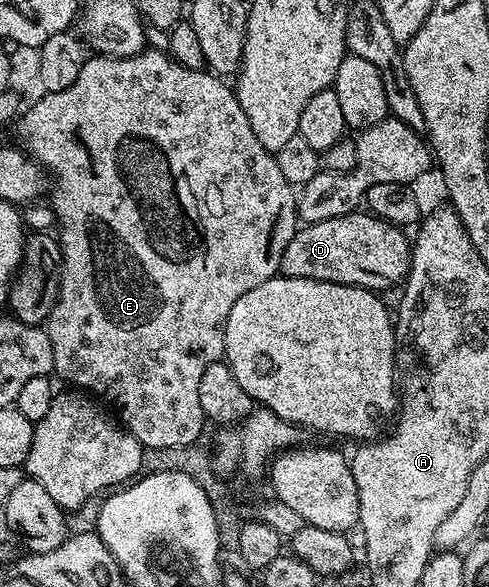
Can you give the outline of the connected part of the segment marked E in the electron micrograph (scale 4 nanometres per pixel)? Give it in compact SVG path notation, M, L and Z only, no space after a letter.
M153 48L127 58L90 56L71 87L31 101L16 122L21 149L52 179L48 205L55 212L58 231L62 229L56 234L62 249L58 299L44 323L48 340L52 340L54 374L71 382L74 385L71 387L89 392L95 399L103 398L98 400L107 407L114 406L117 421L143 447L176 448L197 443L203 437L202 425L207 425L208 420L204 408L200 408L200 379L208 367L226 353L228 312L232 312L232 304L236 304L244 292L260 288L260 284L281 271L284 248L288 248L288 240L300 229L295 187L284 180L277 157L256 140L256 132L252 132L252 124L248 124L248 116L244 116L244 108L240 108L237 93L222 82L225 81L213 72L189 70L175 62L169 53L162 51L161 54Z

